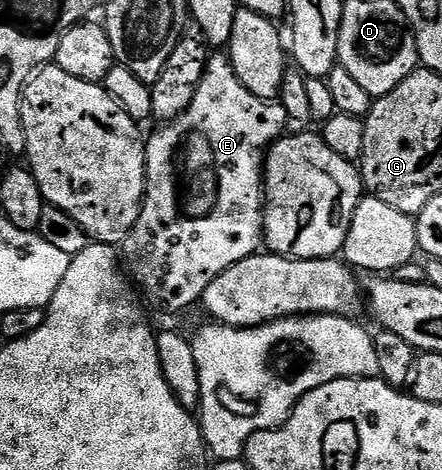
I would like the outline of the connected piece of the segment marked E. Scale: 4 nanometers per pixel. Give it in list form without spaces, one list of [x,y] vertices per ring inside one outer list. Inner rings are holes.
[[[216,53],[209,58],[194,101],[177,119],[157,126],[157,131],[147,136],[144,204],[140,206],[134,229],[124,238],[122,263],[126,271],[128,266],[127,274],[142,299],[144,294],[143,302],[149,308],[176,315],[195,303],[197,306],[214,277],[261,250],[264,157],[268,148],[285,134],[287,119],[287,111],[279,102],[265,101],[250,93],[238,81],[238,73],[234,73],[227,54]]]

